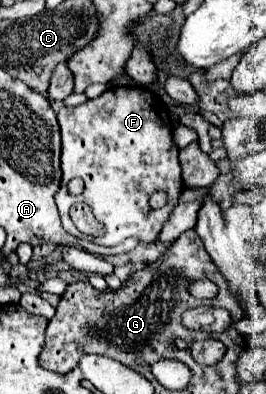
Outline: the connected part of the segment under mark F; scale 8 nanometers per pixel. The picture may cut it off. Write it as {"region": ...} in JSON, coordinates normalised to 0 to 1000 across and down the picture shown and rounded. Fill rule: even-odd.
{"region":[[[429,218],[301,269],[233,269],[218,315],[233,335],[233,462],[203,508],[241,584],[263,589],[263,523],[316,513],[346,538],[429,538],[421,574],[474,584],[489,569],[496,599],[519,604],[519,614],[586,614],[692,482],[669,411],[677,381],[647,355],[647,299],[602,244],[541,218]],[[263,447],[316,457],[323,472],[301,497],[248,487]],[[579,482],[632,492],[632,518],[602,533],[571,533],[556,518]]]}

